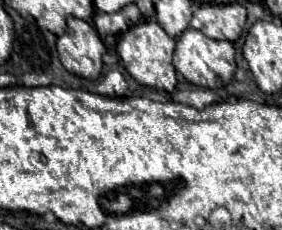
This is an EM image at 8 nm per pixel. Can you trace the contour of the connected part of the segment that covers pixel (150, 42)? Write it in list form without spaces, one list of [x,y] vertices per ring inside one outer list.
[[[142,21],[142,24],[126,30],[122,38],[118,40],[116,52],[122,60],[122,66],[128,70],[128,74],[144,86],[156,88],[156,90],[166,90],[172,92],[176,86],[176,70],[172,66],[172,56],[174,56],[174,46],[176,40],[170,38],[164,28],[155,21]]]

